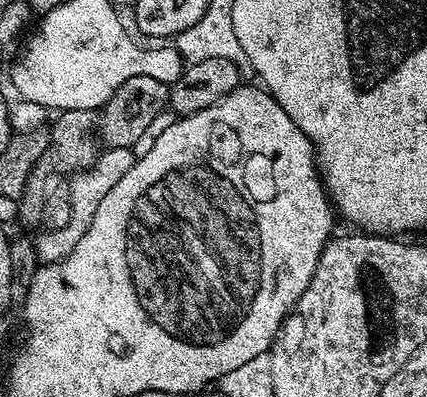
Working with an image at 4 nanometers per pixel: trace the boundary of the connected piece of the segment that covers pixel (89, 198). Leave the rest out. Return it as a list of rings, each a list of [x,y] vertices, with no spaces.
[[[130,146],[107,148],[95,159],[89,170],[80,170],[70,179],[69,201],[72,215],[69,224],[56,230],[44,229],[39,232],[41,234],[34,235],[35,254],[39,257],[40,263],[59,262],[67,258],[69,252],[73,252],[73,248],[77,248],[77,240],[81,240],[81,236],[89,232],[89,224],[93,224],[93,212],[97,212],[97,204],[101,204],[101,200],[105,200],[105,196],[117,185],[117,180],[121,180],[121,176],[125,176],[125,172],[129,172],[129,168],[135,166],[135,160]]]

